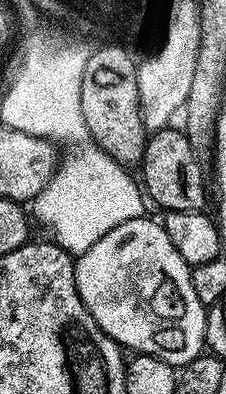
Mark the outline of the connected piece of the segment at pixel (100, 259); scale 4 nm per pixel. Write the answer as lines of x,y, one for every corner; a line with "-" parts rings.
146,215
136,217
127,223
123,223
119,227
115,227
111,231
107,231
107,235
103,235
103,239
99,239
99,243
95,243
95,247
91,247
86,253
80,254
75,261
75,283
77,284
77,293
83,299
83,303
87,307
87,311
95,319
95,323
103,332
110,336
116,337
118,342
124,346
126,350
132,351
134,354
146,353
152,357
158,357
167,362
168,365
174,367
183,367
187,363
191,363
196,357
202,356
205,349
205,310
206,306
199,303
199,299
195,295
195,287
191,287
191,267
183,259
183,255
179,255
179,251
175,251
175,243
171,243
171,239
167,239
167,231
164,224
160,220
152,221
152,216

